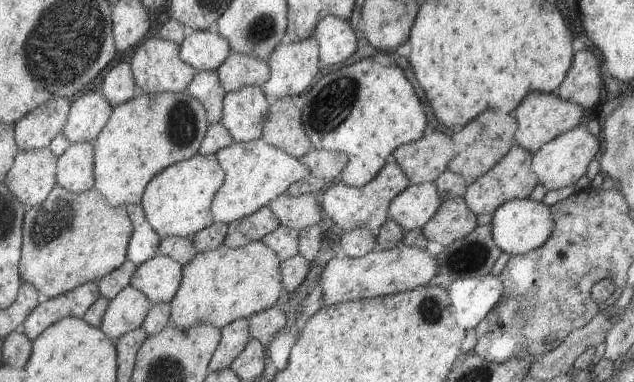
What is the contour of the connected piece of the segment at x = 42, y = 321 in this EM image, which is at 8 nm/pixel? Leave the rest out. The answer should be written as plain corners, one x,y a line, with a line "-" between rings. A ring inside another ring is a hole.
95,281
76,286
55,298
41,299
37,306
24,318
21,332
32,341
50,324
63,317
82,318
85,311
100,296

